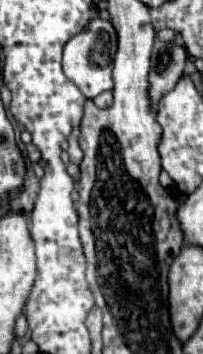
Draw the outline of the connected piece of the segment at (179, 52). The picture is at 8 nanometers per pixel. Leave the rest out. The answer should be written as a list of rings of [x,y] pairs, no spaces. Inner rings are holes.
[[[155,42],[151,54],[151,70],[149,70],[149,100],[157,104],[167,92],[171,92],[177,80],[183,76],[187,52],[179,44],[163,44]]]

